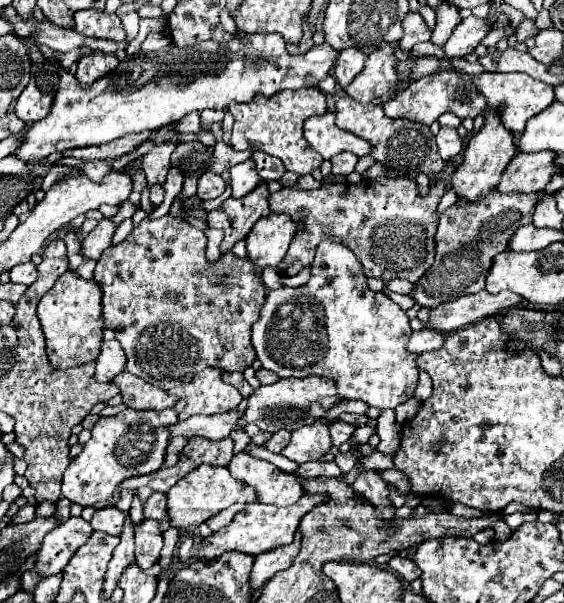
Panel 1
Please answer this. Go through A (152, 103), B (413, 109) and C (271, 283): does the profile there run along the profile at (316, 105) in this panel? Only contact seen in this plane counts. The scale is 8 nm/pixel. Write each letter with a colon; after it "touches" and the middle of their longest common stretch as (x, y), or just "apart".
A: touches (272, 95)
B: apart
C: apart

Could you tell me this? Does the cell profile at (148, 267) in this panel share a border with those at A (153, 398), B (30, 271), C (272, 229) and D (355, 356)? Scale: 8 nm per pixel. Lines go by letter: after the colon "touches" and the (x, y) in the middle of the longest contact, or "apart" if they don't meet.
A: touches (146, 381)
B: apart
C: touches (253, 263)
D: touches (254, 323)

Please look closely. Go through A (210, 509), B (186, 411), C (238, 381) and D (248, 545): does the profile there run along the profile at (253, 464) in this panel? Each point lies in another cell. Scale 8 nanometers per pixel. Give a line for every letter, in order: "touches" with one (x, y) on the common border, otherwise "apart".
A: touches (243, 482)
B: apart
C: apart
D: touches (278, 505)

